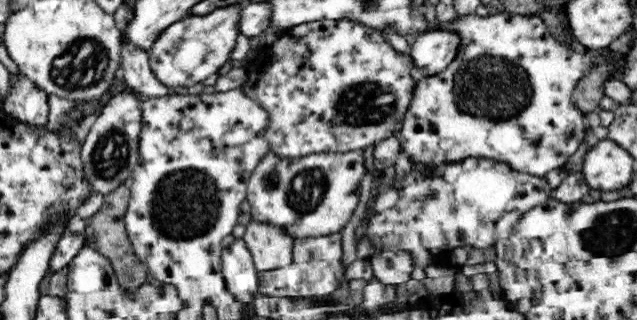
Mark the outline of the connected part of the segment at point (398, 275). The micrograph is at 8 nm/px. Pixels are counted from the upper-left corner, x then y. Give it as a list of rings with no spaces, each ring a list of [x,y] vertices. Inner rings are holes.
[[[380,251],[366,258],[373,269],[373,277],[386,285],[401,285],[410,279],[410,273],[416,268],[411,253],[407,251]]]

